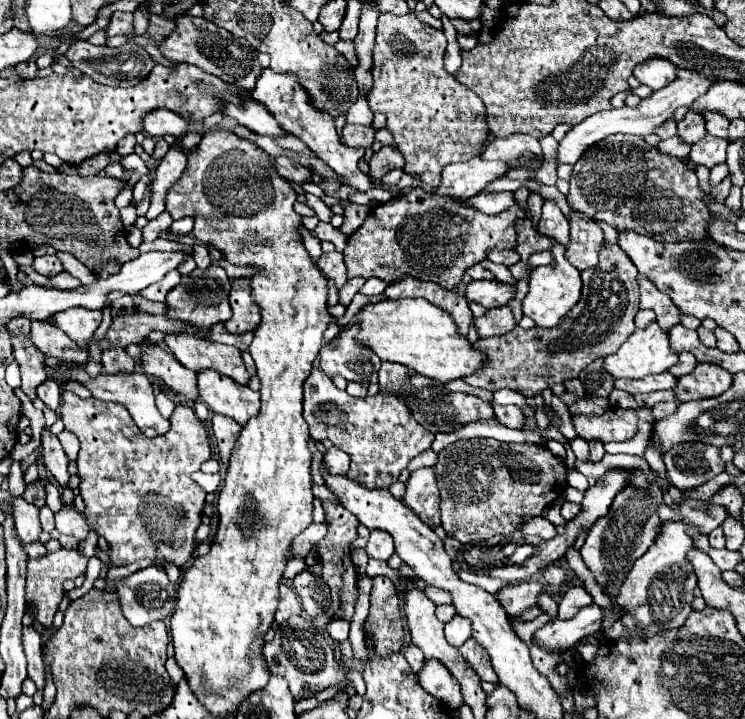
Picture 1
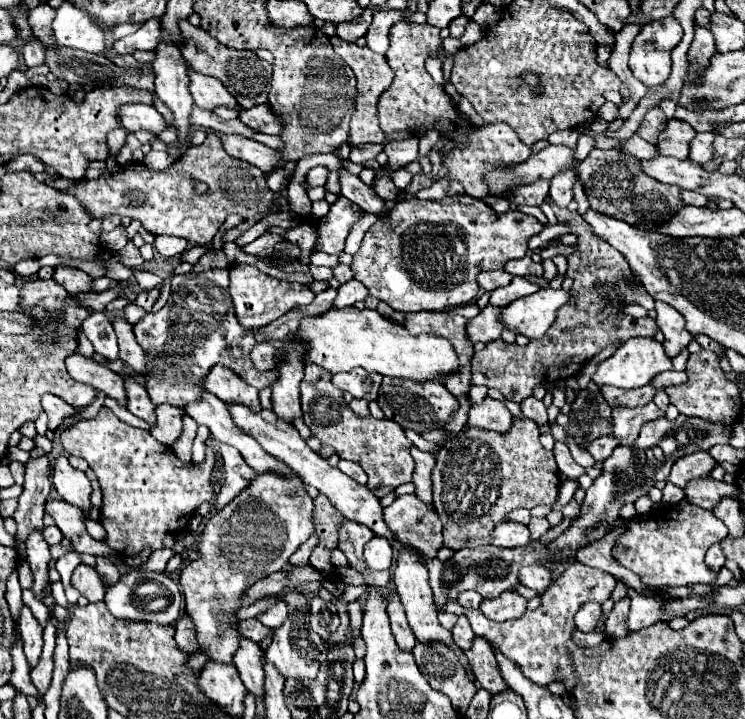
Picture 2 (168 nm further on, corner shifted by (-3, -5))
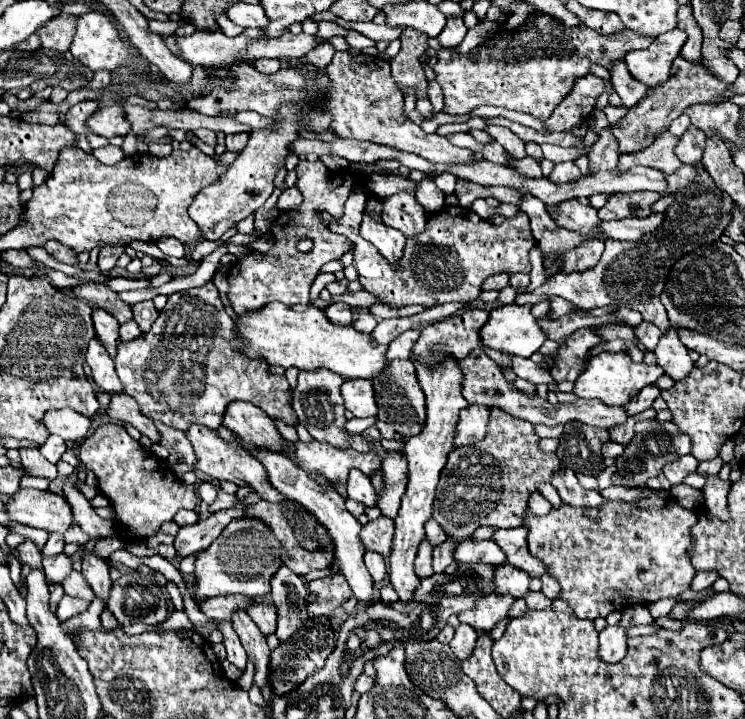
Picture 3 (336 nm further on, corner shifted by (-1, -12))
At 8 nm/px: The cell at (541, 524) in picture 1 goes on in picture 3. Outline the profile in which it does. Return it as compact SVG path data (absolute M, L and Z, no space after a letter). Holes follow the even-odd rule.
M464 540L454 548L454 560L458 564L504 564L506 562L506 554L498 548L498 544L494 544L492 540Z

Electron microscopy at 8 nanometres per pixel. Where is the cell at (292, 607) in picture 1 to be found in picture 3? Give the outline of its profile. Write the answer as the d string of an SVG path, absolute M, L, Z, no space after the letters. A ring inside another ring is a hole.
M254 602L248 606L248 616L256 622L256 626L268 636L276 632L276 606L270 602Z

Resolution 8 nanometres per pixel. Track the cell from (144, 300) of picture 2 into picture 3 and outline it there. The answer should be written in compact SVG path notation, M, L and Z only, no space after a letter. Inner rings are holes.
M138 302L132 306L134 310L134 320L138 322L142 332L148 332L152 322L158 318L158 310L154 308L154 302Z

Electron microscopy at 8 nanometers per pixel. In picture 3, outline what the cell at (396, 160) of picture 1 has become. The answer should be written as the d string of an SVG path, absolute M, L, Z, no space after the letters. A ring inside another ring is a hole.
M400 190L394 196L386 198L386 208L382 212L382 222L390 228L400 230L406 238L418 236L426 226L420 204L412 204L412 200L414 196L410 190Z

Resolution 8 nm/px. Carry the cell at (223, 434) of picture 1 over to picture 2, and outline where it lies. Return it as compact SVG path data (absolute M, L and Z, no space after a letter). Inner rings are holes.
M222 443L220 455L224 461L224 483L216 497L216 509L222 509L224 505L228 505L228 501L232 501L232 497L236 497L248 485L250 477L254 475L254 469L248 467L240 451L234 449L232 445Z

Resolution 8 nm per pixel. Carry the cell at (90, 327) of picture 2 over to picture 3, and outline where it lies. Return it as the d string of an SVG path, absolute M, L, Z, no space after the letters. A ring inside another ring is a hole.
M96 338L88 346L86 362L92 368L92 380L96 382L96 386L102 392L108 392L108 394L122 394L124 392L124 386L114 370L114 360L108 356L106 348L102 348L102 344Z

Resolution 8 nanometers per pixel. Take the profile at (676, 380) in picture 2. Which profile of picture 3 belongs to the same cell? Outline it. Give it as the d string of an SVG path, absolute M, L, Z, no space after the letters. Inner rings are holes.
M646 386L646 388L642 388L642 392L640 392L638 396L634 396L634 398L624 406L624 410L626 410L628 416L640 414L642 410L650 408L652 402L654 402L658 396L660 396L660 390L658 390L658 388L654 388L654 386Z

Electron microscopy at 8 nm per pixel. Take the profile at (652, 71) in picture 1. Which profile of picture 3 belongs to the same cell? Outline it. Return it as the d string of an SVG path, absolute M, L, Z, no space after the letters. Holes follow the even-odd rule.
M680 28L664 32L662 36L654 38L654 42L646 50L628 52L626 66L638 82L646 86L662 84L668 80L672 60L680 54L684 42L686 34Z

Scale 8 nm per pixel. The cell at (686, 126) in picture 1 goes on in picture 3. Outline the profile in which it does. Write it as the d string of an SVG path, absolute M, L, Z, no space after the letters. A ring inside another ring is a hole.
M664 132L644 152L620 156L614 172L628 172L632 166L650 166L650 168L656 168L664 174L672 174L682 166L682 162L674 156L674 144L676 142L678 142L676 136L672 136L670 132Z

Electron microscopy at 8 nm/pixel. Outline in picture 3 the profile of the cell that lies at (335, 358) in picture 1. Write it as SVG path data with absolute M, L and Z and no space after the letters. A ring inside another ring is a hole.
M346 380L342 384L342 398L346 410L350 410L356 418L376 416L378 412L370 380Z

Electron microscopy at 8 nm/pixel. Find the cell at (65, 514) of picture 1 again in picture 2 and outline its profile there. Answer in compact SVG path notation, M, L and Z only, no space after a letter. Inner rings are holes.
M48 499L44 509L46 509L46 513L52 515L52 519L58 525L58 529L62 531L62 535L72 541L74 551L100 555L100 557L116 555L116 551L108 549L108 545L104 545L102 541L96 541L88 535L84 521L82 521L82 511L78 507L68 505L66 501L60 501L60 499Z

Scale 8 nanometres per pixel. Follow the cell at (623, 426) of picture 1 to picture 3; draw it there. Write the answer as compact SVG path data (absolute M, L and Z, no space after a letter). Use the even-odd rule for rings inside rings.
M628 418L624 424L608 430L610 432L610 438L614 442L620 442L622 446L626 446L632 440L632 436L634 436L634 424L636 424L636 418Z

